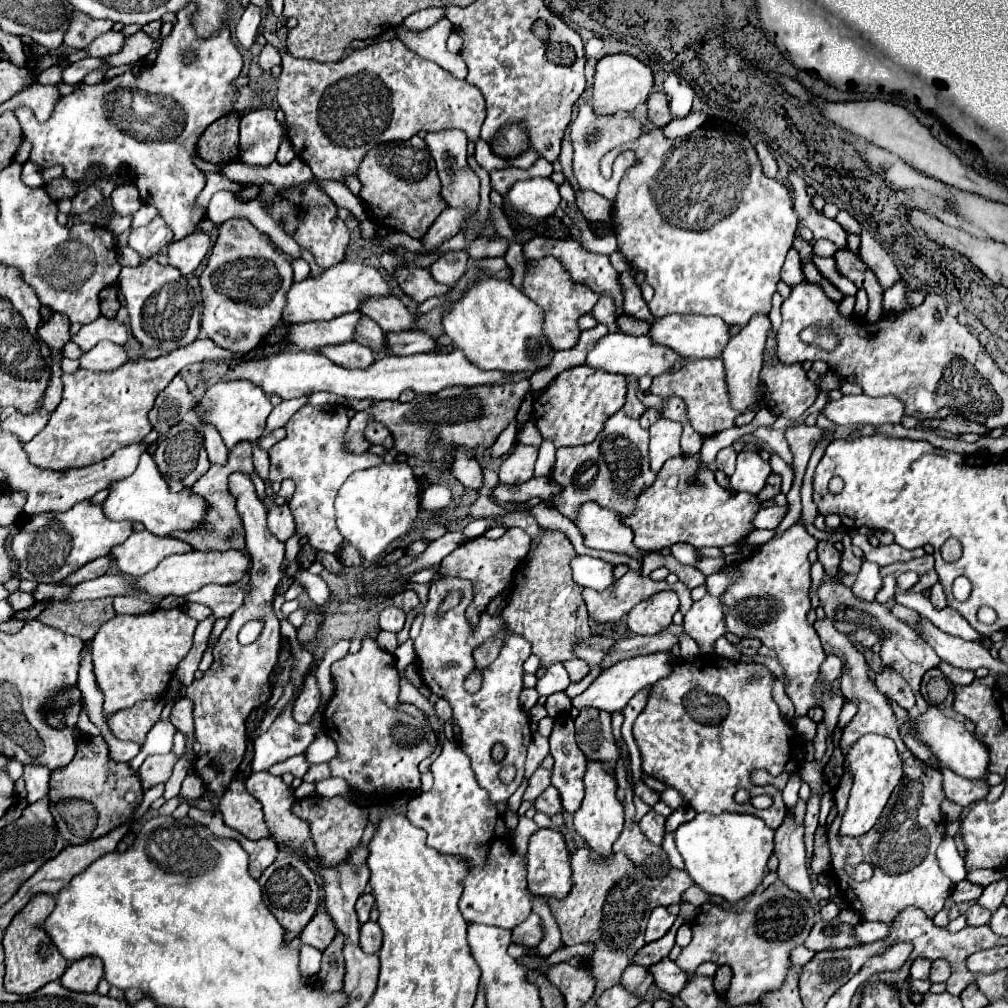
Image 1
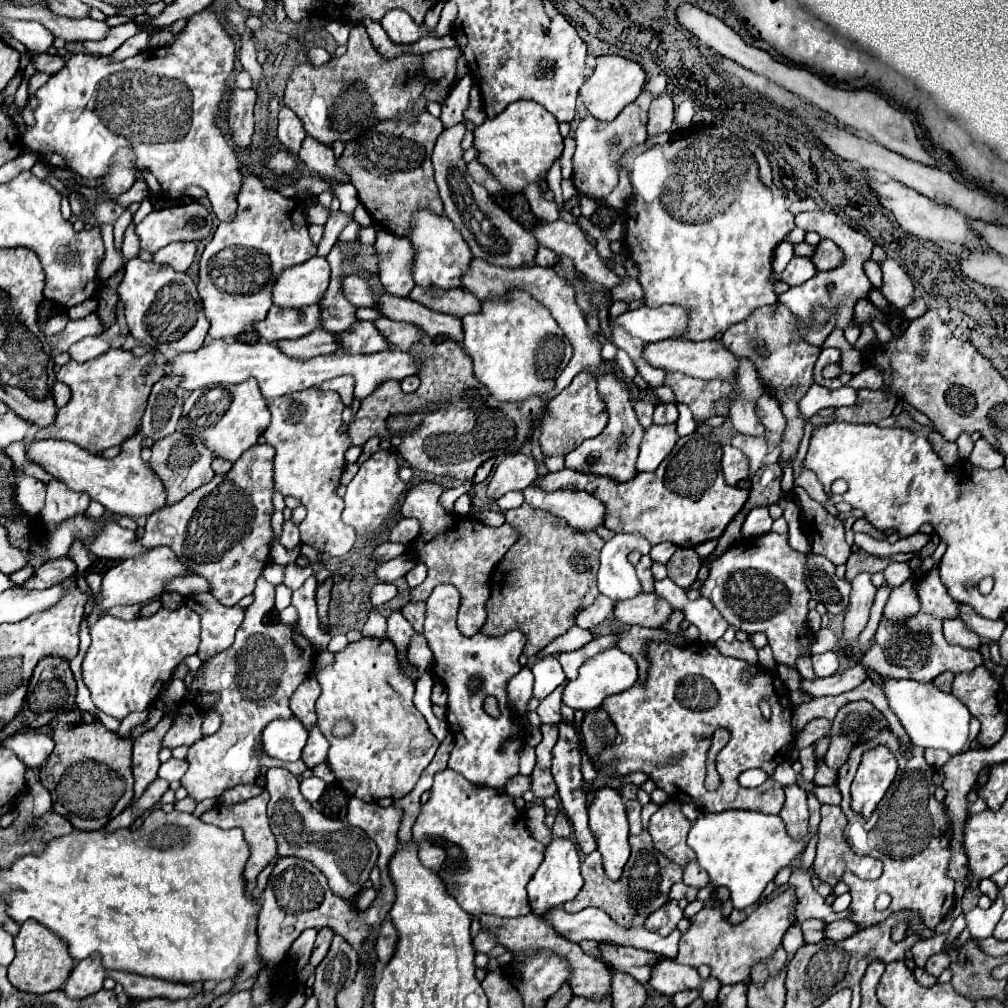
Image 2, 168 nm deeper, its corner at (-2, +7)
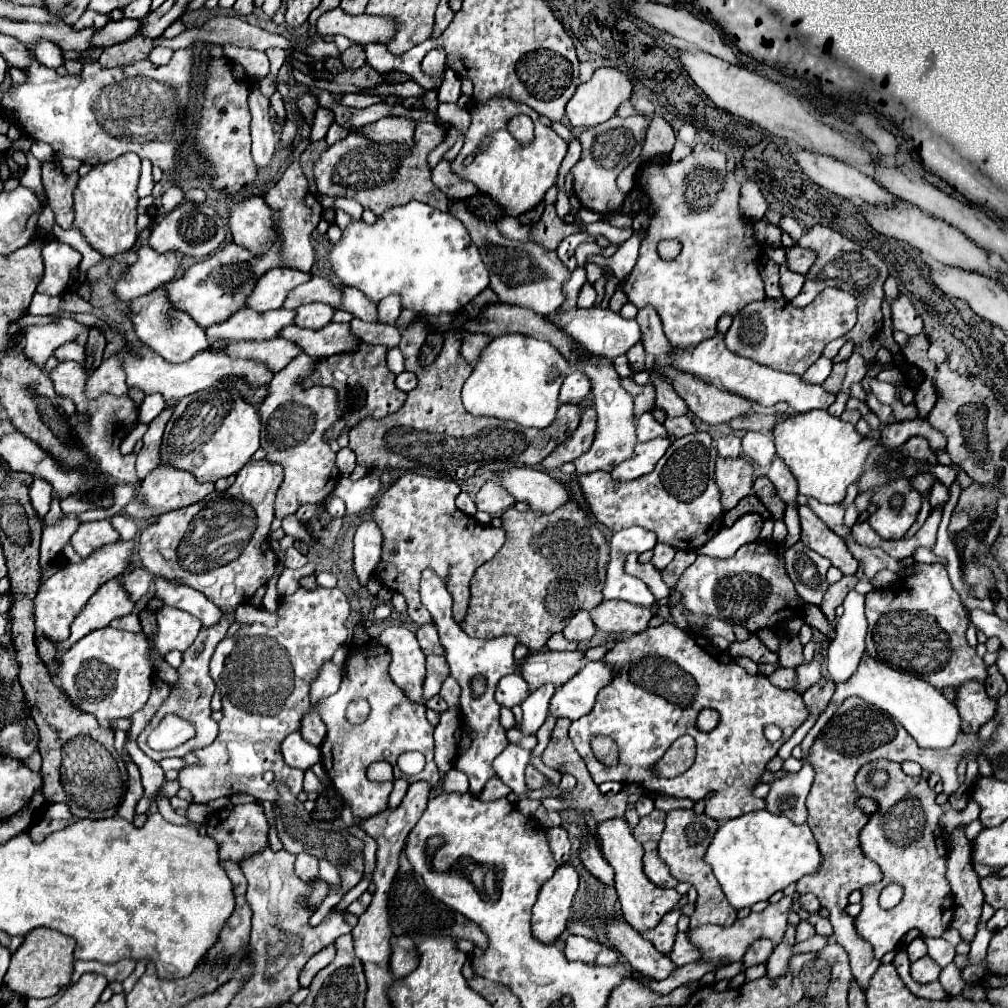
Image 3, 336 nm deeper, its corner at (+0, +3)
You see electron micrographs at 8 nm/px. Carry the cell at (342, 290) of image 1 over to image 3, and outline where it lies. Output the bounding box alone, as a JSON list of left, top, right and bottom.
[247,267,313,313]

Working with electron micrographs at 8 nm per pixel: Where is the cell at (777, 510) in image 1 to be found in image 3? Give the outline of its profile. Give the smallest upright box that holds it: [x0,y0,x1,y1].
[697,513,763,557]

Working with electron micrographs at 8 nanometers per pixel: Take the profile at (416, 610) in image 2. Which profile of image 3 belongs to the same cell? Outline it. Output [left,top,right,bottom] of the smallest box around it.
[417,623,443,655]

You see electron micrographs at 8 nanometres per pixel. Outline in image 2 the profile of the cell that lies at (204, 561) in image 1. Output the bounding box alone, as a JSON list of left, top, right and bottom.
[93,547,189,613]

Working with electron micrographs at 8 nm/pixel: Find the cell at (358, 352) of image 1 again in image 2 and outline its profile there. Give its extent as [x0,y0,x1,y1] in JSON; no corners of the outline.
[277,329,339,359]

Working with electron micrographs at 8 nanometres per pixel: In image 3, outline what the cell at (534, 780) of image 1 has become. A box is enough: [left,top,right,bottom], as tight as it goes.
[481,777,511,801]

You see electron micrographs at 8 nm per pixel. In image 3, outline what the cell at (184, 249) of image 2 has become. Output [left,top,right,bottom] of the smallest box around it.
[113,247,181,303]

